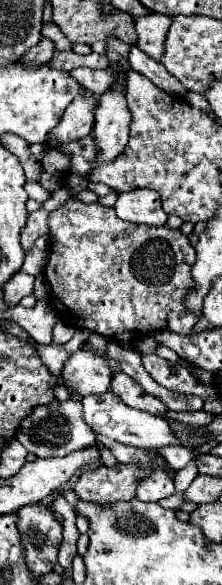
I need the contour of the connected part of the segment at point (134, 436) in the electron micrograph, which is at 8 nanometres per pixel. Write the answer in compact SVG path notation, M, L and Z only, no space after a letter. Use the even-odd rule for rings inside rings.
M111 391L101 393L101 395L83 397L83 417L95 433L101 433L101 435L105 435L113 441L123 443L123 445L133 445L133 447L143 447L143 449L163 447L163 445L177 445L177 439L171 433L171 427L165 419L149 415L145 411L137 411L133 407L127 407Z

